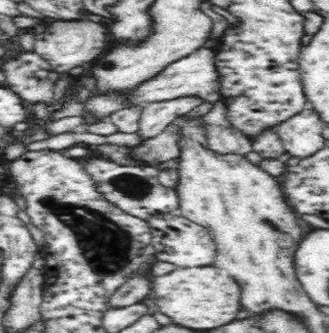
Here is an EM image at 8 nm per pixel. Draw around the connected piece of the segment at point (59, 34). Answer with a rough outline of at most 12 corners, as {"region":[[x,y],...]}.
{"region":[[87,20],[37,29],[33,51],[53,72],[95,62],[108,28]]}

